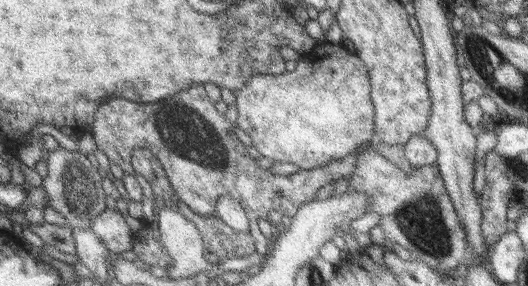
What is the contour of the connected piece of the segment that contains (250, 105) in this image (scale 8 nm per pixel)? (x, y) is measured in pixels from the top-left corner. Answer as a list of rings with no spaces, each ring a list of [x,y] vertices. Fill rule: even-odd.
[[[316,44],[297,63],[292,72],[278,76],[250,76],[238,91],[234,91],[234,104],[238,111],[234,124],[250,138],[250,144],[261,158],[268,158],[272,162],[288,162],[296,168],[308,170],[344,158],[372,140],[373,105],[369,100],[367,69],[342,44]]]

